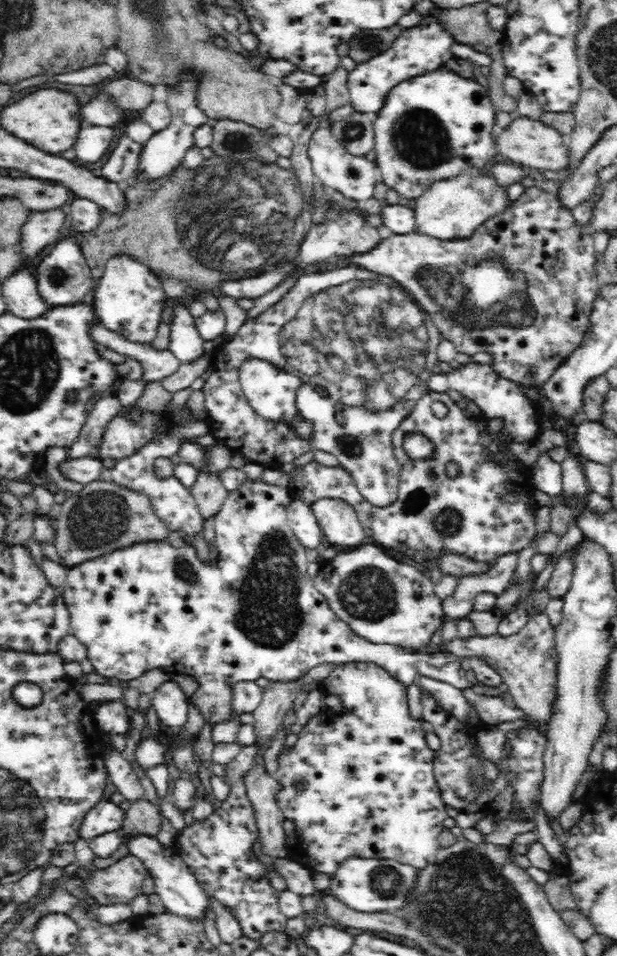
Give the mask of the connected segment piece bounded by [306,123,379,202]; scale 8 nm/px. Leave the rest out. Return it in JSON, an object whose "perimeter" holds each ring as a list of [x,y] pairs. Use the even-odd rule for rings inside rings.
{"perimeter":[[[322,126],[312,131],[307,140],[307,155],[313,173],[327,188],[338,190],[347,198],[364,202],[374,196],[374,185],[379,180],[379,173],[374,161],[368,156],[350,154],[340,141],[332,135],[329,127]]]}

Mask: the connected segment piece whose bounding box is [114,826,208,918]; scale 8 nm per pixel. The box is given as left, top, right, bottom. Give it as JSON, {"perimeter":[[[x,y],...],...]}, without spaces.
{"perimeter":[[[123,826],[114,831],[121,839],[121,844],[128,850],[129,856],[137,858],[148,877],[152,878],[155,894],[160,898],[165,911],[178,915],[204,917],[205,908],[208,907],[208,895],[177,850],[162,845],[152,835],[126,831]]]}

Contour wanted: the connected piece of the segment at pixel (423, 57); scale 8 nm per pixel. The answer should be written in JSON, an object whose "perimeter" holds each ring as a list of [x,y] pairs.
{"perimeter":[[[438,15],[422,16],[422,20],[410,28],[401,30],[401,33],[392,39],[392,46],[381,54],[374,55],[366,62],[356,63],[356,66],[347,74],[350,98],[358,111],[373,115],[380,108],[385,92],[390,90],[396,83],[404,79],[430,74],[450,62],[458,60],[454,56],[454,46],[458,43],[454,31],[448,27],[446,21],[442,21]]]}

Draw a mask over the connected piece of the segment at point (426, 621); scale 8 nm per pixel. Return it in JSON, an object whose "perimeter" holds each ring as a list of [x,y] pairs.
{"perimeter":[[[364,546],[354,552],[338,554],[332,560],[320,561],[320,570],[313,579],[316,589],[324,594],[337,617],[368,642],[388,643],[401,647],[407,653],[420,653],[442,624],[443,601],[436,596],[428,575],[409,563],[392,560],[376,546]]]}

